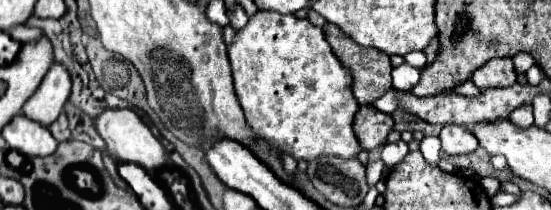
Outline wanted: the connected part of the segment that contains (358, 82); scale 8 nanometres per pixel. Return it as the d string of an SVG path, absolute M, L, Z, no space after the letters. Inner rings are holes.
M326 24L324 34L326 34L328 44L332 46L334 56L340 60L340 64L344 68L350 70L350 74L352 74L352 94L356 96L356 102L360 106L372 104L376 98L380 98L382 94L386 94L392 88L392 76L390 76L392 66L390 66L388 54L384 54L384 52L380 52L376 48L362 48L362 46L358 46L348 36L344 36L334 24Z

